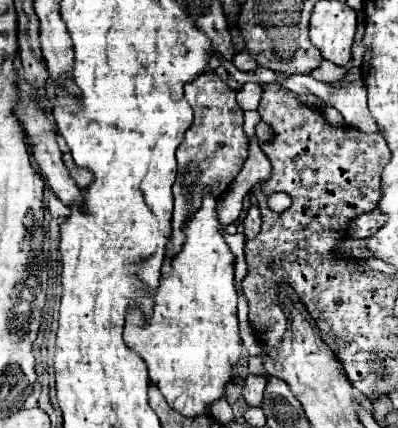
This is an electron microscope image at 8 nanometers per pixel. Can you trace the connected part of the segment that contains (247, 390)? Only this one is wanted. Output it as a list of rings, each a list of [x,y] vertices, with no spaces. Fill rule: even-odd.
[[[248,375],[244,379],[244,399],[248,405],[260,405],[262,393],[266,387],[266,377],[264,375]]]

